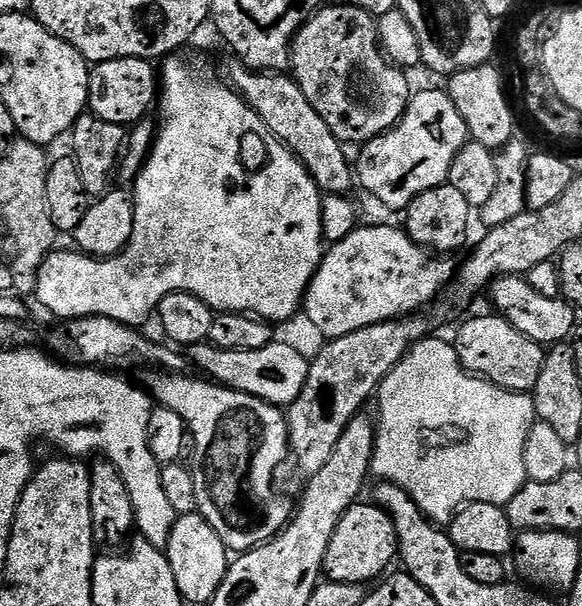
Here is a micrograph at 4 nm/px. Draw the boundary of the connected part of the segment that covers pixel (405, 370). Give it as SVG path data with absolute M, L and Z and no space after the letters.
M428 335L422 341L416 343L404 357L393 367L393 371L387 376L377 390L377 402L379 401L379 417L377 416L377 428L375 431L375 450L371 460L371 473L379 476L380 482L388 485L401 487L421 507L427 520L440 526L450 526L451 518L459 512L463 506L469 503L493 503L494 505L507 506L521 491L521 487L528 482L525 467L525 445L529 439L531 428L537 422L535 415L535 399L531 393L514 393L508 389L497 387L484 377L470 373L464 365L459 362L459 356L454 344L450 340L442 341L439 335Z

